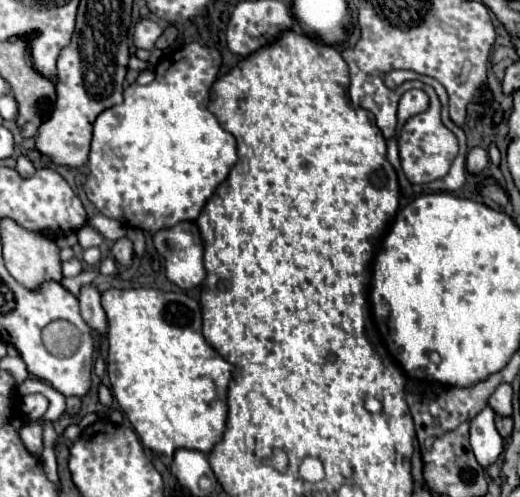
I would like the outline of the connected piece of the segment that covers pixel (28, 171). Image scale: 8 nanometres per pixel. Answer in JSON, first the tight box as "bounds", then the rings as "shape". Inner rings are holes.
{"bounds":[16,156,36,178],"shape":[[[18,156],[18,166],[16,166],[16,172],[22,176],[22,178],[30,178],[36,170],[34,170],[34,166],[32,166],[32,162],[26,158],[26,156]]]}

